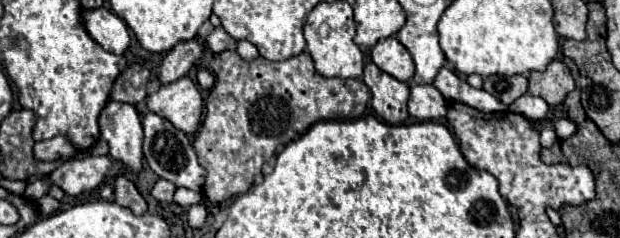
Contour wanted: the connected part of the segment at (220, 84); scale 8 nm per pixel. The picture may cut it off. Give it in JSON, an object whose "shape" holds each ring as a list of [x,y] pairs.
{"shape":[[[223,51],[213,57],[211,71],[215,73],[215,87],[211,89],[205,101],[205,107],[207,107],[205,121],[195,137],[193,147],[197,151],[199,163],[207,169],[203,195],[213,203],[221,203],[229,199],[231,195],[245,193],[255,181],[255,177],[261,173],[261,167],[265,165],[265,161],[277,151],[279,145],[293,141],[299,133],[303,133],[307,127],[311,127],[319,119],[329,119],[329,121],[357,119],[363,115],[371,99],[369,87],[361,79],[343,81],[343,79],[321,77],[313,67],[311,55],[305,51],[281,63],[267,61],[263,57],[257,57],[253,61],[243,61],[235,51]]]}

